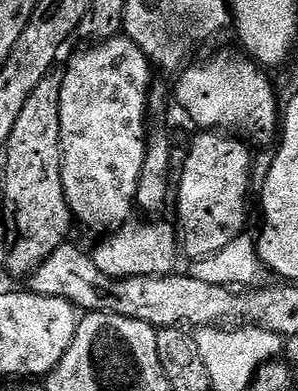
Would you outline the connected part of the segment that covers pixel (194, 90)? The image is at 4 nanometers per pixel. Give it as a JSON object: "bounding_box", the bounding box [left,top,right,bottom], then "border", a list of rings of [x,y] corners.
{"bounding_box":[175,51,279,143],"border":[[[225,51],[222,55],[213,55],[206,63],[198,67],[188,66],[180,72],[181,80],[175,87],[175,103],[189,114],[191,122],[197,129],[220,129],[225,133],[236,133],[242,140],[253,143],[269,143],[279,135],[279,107],[277,111],[277,95],[269,84],[264,70],[244,54],[232,55]]]}

